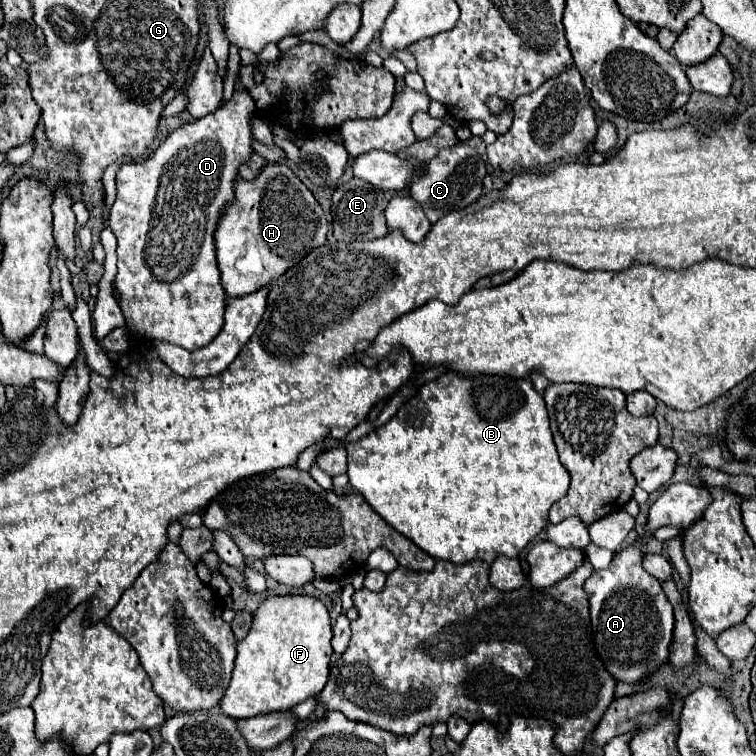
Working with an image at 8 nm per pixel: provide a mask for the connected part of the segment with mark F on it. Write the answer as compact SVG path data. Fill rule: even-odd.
M275 595L265 599L255 611L255 621L251 631L243 641L237 643L237 659L231 683L219 703L221 711L233 719L247 719L261 713L285 711L301 701L315 697L323 691L329 679L329 659L331 659L331 621L327 607L309 595Z

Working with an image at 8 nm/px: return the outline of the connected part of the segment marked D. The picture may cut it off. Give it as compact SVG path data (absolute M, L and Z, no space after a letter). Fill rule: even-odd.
M233 93L233 99L215 113L175 129L147 161L129 163L117 171L117 199L109 215L109 227L117 237L117 301L127 325L146 340L169 341L193 351L213 341L223 327L225 291L219 283L213 233L221 211L233 201L237 167L253 153L249 121L255 113L257 107L249 93Z

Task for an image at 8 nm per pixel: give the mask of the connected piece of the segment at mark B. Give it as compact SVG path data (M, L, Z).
M445 373L437 381L425 383L417 395L413 395L407 403L399 407L399 411L381 427L371 431L347 447L349 459L349 483L365 497L365 501L401 535L411 539L419 549L423 549L433 559L445 559L451 563L467 563L471 559L481 559L485 563L493 563L499 555L517 557L523 547L535 539L547 527L547 513L553 503L557 503L569 491L569 473L561 465L557 457L557 449L549 431L547 409L541 393L533 389L529 379L513 379L513 377L497 377L497 375L477 375L465 377L461 373Z

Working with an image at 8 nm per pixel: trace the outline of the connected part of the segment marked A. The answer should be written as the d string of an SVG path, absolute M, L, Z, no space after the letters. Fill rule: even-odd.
M639 545L625 547L623 551L613 555L613 561L607 569L595 571L585 581L585 591L589 595L589 605L591 605L591 625L593 625L595 647L607 671L617 681L627 681L627 683L637 683L647 673L655 673L667 661L669 645L673 641L673 625L675 625L673 607L667 603L661 583L641 567L641 561L643 561L643 551L639 549Z

